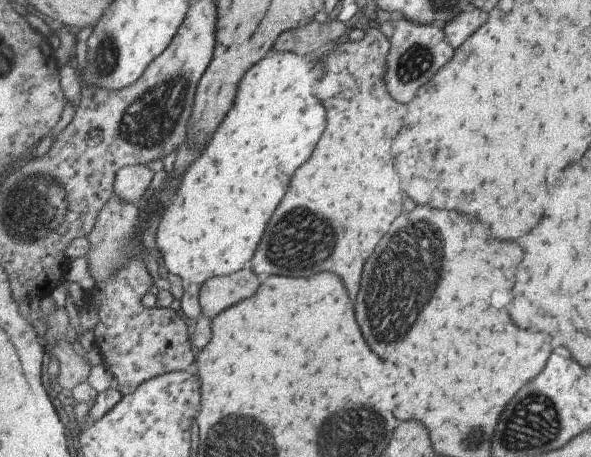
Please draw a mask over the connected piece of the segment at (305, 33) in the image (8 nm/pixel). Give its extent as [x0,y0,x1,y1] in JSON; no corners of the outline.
[275,21,350,56]

